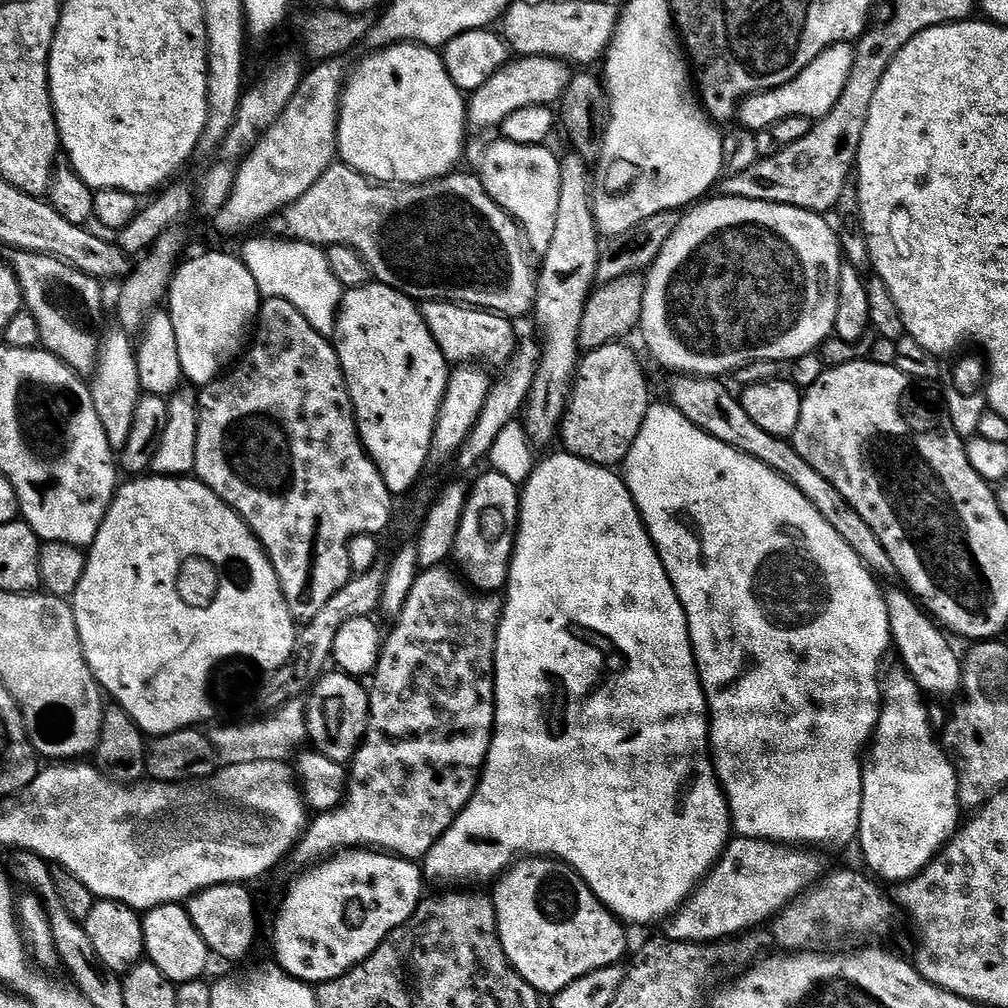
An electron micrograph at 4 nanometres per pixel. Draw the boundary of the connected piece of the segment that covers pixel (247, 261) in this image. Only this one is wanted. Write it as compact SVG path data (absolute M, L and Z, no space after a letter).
M291 238L283 239L246 241L244 252L242 251L244 264L250 270L250 274L254 274L254 282L258 286L261 297L290 302L290 306L294 306L298 314L302 314L302 318L306 318L306 322L314 326L314 330L318 330L323 336L331 337L336 331L336 313L340 308L342 287L330 268L328 253L318 244L308 244L304 240Z

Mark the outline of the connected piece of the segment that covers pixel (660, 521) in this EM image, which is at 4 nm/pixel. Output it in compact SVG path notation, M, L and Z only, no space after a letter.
M653 403L648 409L646 418L638 430L638 438L630 446L628 456L622 465L622 479L624 485L628 487L628 493L632 495L632 501L636 503L636 509L640 511L640 516L644 520L646 530L662 558L662 566L666 566L666 574L682 602L682 610L688 619L688 629L692 639L692 649L696 659L696 669L700 675L700 681L704 687L704 696L708 699L708 714L710 717L710 751L716 766L716 777L724 788L724 794L728 798L728 809L732 812L732 827L736 836L745 836L755 840L774 840L778 844L789 846L816 846L812 844L848 844L857 839L860 830L860 799L862 798L862 786L864 785L864 773L862 771L862 757L869 747L870 741L876 730L876 723L880 721L880 710L882 707L882 672L880 676L880 659L884 656L884 651L893 643L892 639L892 619L888 617L888 602L885 593L880 593L877 577L863 564L858 555L854 554L850 546L846 544L841 534L830 526L830 522L823 518L819 510L807 500L806 494L795 487L786 476L781 476L770 465L756 460L750 454L739 452L734 446L727 445L726 442L719 441L718 438L704 432L698 426L686 418L682 413L673 407L671 403Z

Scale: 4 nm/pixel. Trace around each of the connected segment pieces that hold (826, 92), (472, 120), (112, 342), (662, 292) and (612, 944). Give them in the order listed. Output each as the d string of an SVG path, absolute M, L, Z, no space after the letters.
M851 43L835 44L833 48L827 48L821 56L814 58L814 62L810 62L810 66L806 66L806 70L802 70L802 74L798 74L782 87L772 88L769 92L757 92L755 96L742 100L738 109L739 123L750 129L750 131L758 133L766 126L770 126L774 122L782 122L782 118L790 118L791 116L804 116L807 120L813 122L820 120L821 117L830 114L830 110L834 109L839 98L842 97L842 92L850 79L854 60L855 51Z
M523 55L508 61L488 78L480 88L471 93L466 106L466 124L472 131L497 129L515 110L532 105L555 105L567 91L571 80L571 71L559 59L539 55Z
M121 330L103 333L100 341L100 355L96 358L94 375L90 380L94 410L98 410L98 418L102 421L102 430L106 430L106 438L113 450L126 446L126 438L130 436L130 425L134 420L134 410L142 395L136 354L129 335Z
M716 194L711 198L704 198L695 206L689 207L676 221L676 228L670 238L662 246L656 256L656 261L647 269L644 309L642 310L639 327L644 330L644 340L648 348L668 368L674 370L703 370L709 377L719 377L724 364L715 356L715 352L729 352L732 356L741 356L744 362L758 360L779 360L781 362L795 362L800 356L810 355L817 351L820 343L833 335L836 327L836 311L839 306L839 282L842 267L842 249L837 229L827 224L825 217L818 212L811 212L804 208L776 202L758 201L743 197Z
M528 858L524 862L521 868L509 867L495 881L496 889L490 892L492 908L496 912L496 933L514 970L518 970L518 974L522 974L526 983L537 992L555 994L594 970L619 965L628 948L625 925L602 901L597 900L588 883L562 860Z

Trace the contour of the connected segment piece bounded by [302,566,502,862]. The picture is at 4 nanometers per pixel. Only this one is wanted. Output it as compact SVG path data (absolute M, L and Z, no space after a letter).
M448 566L425 568L417 575L414 586L410 586L406 602L395 617L396 625L393 626L389 636L387 633L380 650L380 661L370 677L368 732L350 761L350 775L346 780L346 798L332 811L319 813L315 817L316 821L313 819L307 825L302 836L306 855L324 858L335 853L341 846L371 846L376 850L391 852L393 856L402 856L406 860L423 861L428 851L439 842L445 830L450 828L453 822L461 819L462 813L472 800L472 795L476 793L476 786L480 783L482 769L492 745L492 730L496 727L496 632L500 629L502 604L499 599L496 601L495 595L481 594L473 590L455 571L453 572Z

